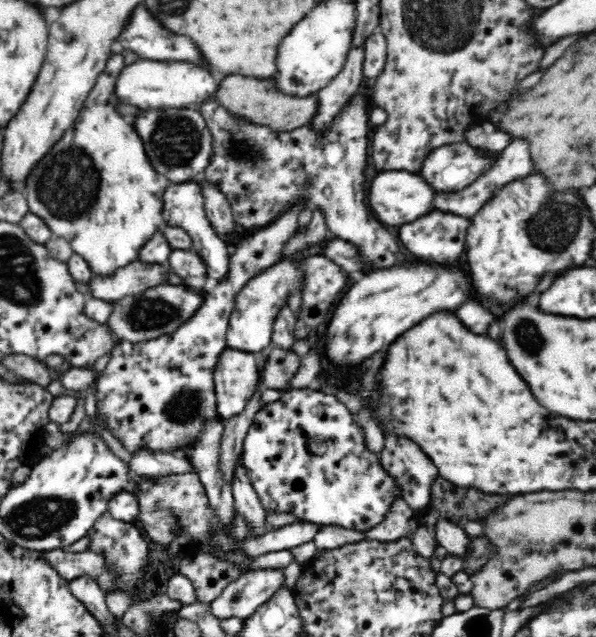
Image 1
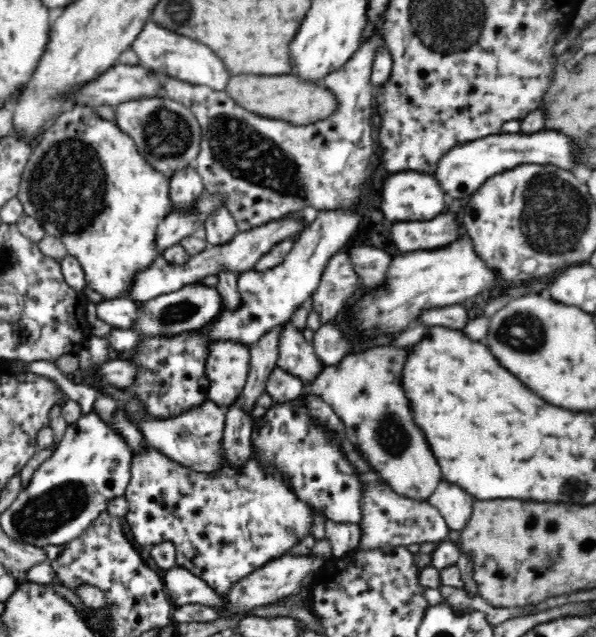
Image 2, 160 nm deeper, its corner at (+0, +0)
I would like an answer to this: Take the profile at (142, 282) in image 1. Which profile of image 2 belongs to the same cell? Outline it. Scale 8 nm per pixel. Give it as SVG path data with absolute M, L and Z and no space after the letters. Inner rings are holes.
M282 218L281 220L270 222L265 226L248 231L240 231L226 244L210 245L208 250L194 255L185 264L171 264L159 256L150 266L137 270L131 276L131 283L125 290L125 296L134 302L143 303L155 296L180 290L180 288L187 284L201 282L205 276L214 275L218 269L230 269L230 271L240 274L245 270L253 269L258 260L264 254L270 252L270 248L272 248L274 243L280 242L280 240L287 236L300 234L304 229L304 225L302 225L300 220Z

